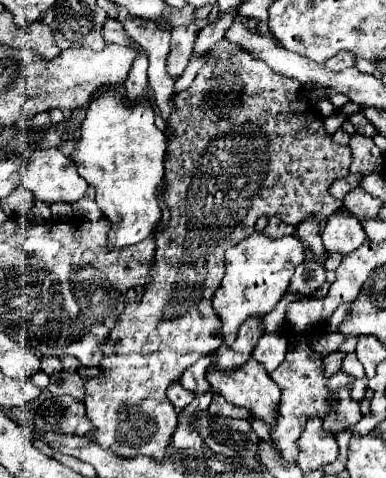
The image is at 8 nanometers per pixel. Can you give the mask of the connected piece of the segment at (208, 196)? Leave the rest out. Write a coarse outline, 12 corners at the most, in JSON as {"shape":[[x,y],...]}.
{"shape":[[227,39],[175,95],[169,227],[103,373],[95,443],[165,457],[165,395],[263,215],[329,217],[351,149]]}

